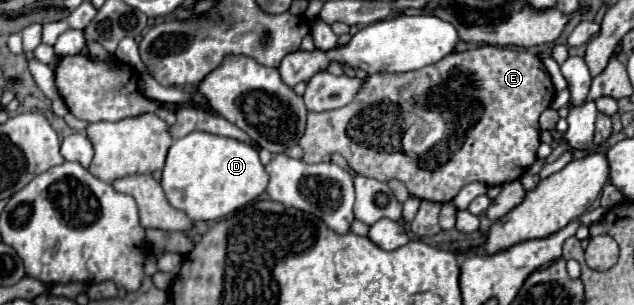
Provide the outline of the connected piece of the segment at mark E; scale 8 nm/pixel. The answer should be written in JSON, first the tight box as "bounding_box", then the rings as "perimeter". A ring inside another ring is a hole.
{"bounding_box":[299,46,555,204],"perimeter":[[[479,46],[479,48],[465,50],[465,52],[451,52],[449,56],[441,58],[439,62],[429,64],[429,66],[425,66],[421,70],[415,70],[415,72],[373,74],[373,76],[369,76],[369,82],[365,82],[359,88],[357,96],[347,106],[335,108],[335,110],[327,110],[327,112],[309,112],[307,128],[305,128],[303,138],[299,140],[299,146],[303,148],[303,160],[305,162],[327,162],[327,160],[331,160],[331,154],[341,154],[343,158],[349,160],[349,166],[355,172],[359,172],[361,176],[377,178],[381,182],[397,178],[409,188],[411,196],[417,196],[421,200],[433,200],[433,202],[445,204],[445,202],[451,202],[459,194],[459,190],[463,186],[467,186],[469,182],[483,182],[487,186],[497,186],[497,184],[507,184],[507,182],[517,180],[525,172],[525,168],[529,168],[535,162],[535,158],[537,158],[535,152],[539,148],[539,116],[553,102],[553,96],[555,96],[555,86],[551,82],[551,76],[547,72],[547,68],[543,66],[543,62],[537,60],[531,52],[511,50],[511,48],[497,48],[497,46]],[[435,96],[437,98],[445,98],[445,100],[435,104],[435,102],[429,100],[429,98],[435,98]],[[461,104],[465,104],[471,112],[469,114],[461,112]],[[453,134],[455,134],[455,146],[439,146],[443,140],[447,140]]]}

